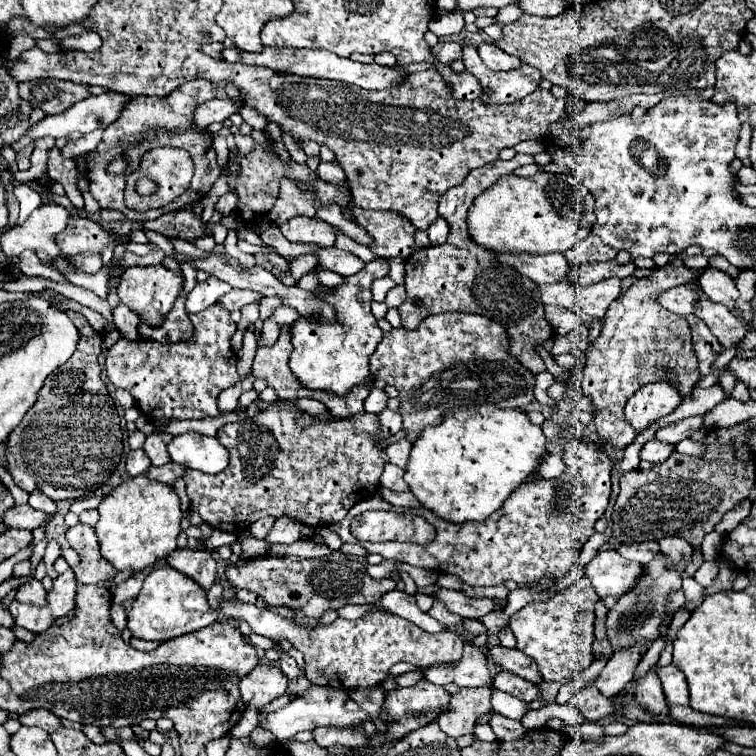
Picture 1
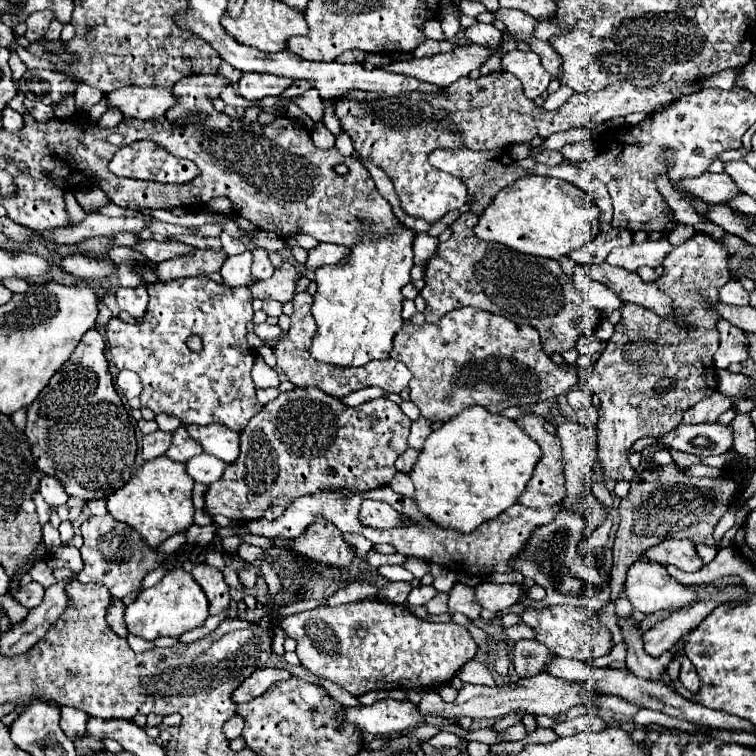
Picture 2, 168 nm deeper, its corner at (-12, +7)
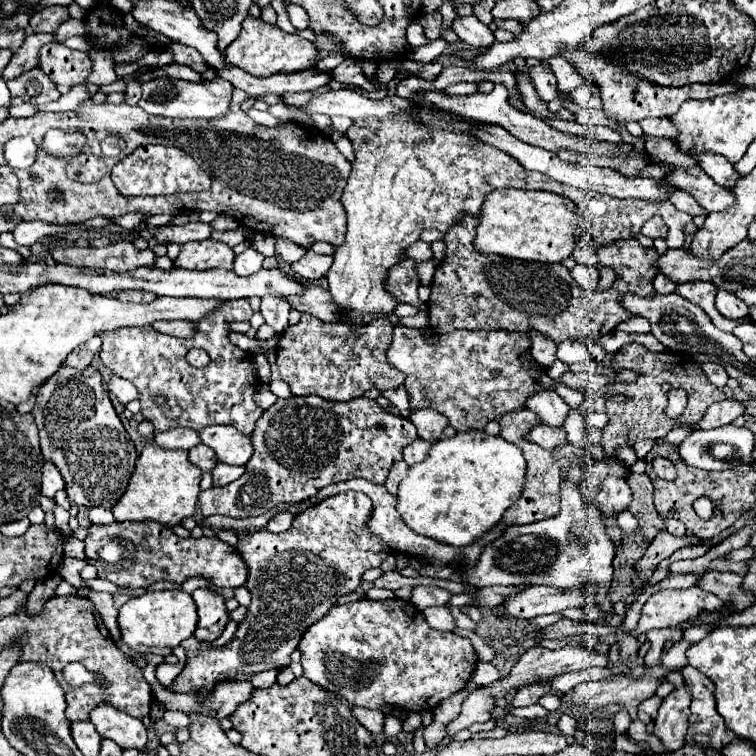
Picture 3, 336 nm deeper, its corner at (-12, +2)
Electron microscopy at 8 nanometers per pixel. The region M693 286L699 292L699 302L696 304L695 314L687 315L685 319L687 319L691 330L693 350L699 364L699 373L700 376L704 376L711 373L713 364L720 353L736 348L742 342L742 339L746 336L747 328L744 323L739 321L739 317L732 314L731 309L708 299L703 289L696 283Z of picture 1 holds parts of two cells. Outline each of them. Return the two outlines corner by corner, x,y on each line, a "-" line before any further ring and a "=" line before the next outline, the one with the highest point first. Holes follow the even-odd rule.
696,283
693,284
699,292
699,302
696,304
696,316
700,317
712,335
718,339
724,350
736,348
746,336
747,328
732,314
728,307
714,303
=
692,314
687,315
685,319
687,319
691,330
693,350
699,364
700,376
708,375
711,373
716,358
725,350
700,317

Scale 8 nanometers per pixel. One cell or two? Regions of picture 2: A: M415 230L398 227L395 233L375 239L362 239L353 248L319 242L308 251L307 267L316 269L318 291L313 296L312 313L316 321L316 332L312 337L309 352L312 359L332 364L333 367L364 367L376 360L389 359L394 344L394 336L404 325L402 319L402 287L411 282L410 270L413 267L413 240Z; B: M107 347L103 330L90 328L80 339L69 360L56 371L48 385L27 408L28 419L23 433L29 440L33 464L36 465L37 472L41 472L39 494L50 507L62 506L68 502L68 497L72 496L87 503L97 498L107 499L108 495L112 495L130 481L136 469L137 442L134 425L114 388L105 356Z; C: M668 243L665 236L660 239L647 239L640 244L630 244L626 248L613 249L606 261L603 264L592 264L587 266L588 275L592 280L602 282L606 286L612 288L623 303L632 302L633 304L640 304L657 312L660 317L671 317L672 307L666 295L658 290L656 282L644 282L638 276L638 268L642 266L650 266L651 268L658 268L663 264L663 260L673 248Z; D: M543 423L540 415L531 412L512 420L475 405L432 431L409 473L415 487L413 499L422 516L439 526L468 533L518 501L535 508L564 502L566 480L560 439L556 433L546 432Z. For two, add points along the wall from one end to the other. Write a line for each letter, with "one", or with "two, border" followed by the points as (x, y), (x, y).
A: two, border (350, 248), (346, 261), (342, 264), (335, 266), (332, 264), (323, 265), (316, 269)
B: two, border (41, 475), (53, 475), (68, 496)
C: two, border (605, 262), (621, 267), (636, 272)
D: two, border (516, 420), (537, 441), (541, 450), (541, 456), (519, 495), (519, 500)

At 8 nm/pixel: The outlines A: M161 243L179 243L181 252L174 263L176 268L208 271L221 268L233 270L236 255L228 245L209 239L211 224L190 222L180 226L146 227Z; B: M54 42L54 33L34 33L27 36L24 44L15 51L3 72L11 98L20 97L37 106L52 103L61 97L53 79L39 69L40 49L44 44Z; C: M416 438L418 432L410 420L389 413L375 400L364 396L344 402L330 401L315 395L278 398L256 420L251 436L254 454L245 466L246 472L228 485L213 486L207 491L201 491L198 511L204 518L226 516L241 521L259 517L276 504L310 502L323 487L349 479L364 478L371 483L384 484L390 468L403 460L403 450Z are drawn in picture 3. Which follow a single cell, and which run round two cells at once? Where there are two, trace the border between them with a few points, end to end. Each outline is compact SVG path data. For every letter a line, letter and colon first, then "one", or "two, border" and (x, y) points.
A: two, border (208, 239), (204, 238), (202, 240), (185, 242), (181, 246)
B: two, border (38, 68), (34, 67), (25, 70), (7, 81)
C: one

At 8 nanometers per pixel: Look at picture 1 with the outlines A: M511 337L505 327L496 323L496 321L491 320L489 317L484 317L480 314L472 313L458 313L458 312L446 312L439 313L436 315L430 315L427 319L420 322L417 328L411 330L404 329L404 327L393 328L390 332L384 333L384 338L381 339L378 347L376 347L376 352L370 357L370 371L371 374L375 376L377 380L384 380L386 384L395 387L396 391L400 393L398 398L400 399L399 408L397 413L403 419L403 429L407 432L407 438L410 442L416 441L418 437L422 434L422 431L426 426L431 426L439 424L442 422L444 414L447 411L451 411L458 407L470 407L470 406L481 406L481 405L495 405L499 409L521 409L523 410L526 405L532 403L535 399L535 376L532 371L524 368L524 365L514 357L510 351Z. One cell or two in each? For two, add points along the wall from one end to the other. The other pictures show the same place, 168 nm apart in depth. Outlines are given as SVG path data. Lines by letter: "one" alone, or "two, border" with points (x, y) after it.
A: one

